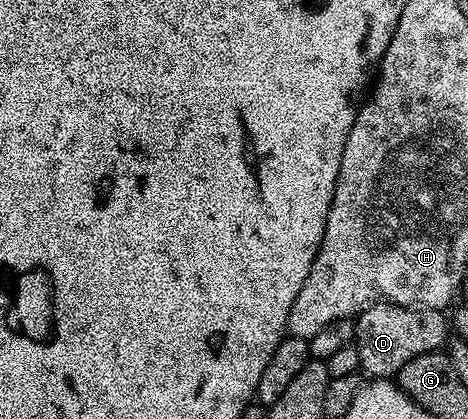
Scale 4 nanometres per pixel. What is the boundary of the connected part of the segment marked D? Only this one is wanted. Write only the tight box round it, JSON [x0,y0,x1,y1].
[355,301,449,377]

